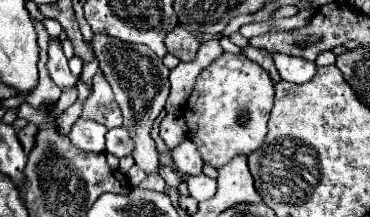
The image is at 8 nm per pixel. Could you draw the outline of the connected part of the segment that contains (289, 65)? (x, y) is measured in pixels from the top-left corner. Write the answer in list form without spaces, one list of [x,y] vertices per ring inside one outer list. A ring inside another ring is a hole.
[[[273,52],[273,60],[275,60],[277,72],[281,74],[281,78],[287,82],[295,82],[295,84],[309,82],[317,70],[315,62],[287,56],[287,54],[279,54],[279,52]]]

